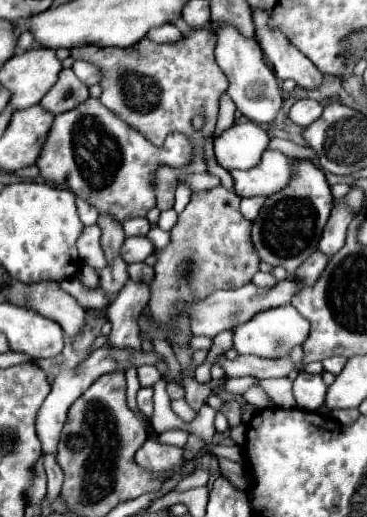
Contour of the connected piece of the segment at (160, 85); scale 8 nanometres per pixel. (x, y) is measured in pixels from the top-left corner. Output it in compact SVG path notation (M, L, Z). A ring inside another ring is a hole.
M194 28L174 44L140 40L130 48L82 46L70 52L74 58L92 62L102 70L100 102L130 128L144 134L154 146L162 146L168 134L180 132L190 138L194 150L202 150L204 138L216 126L218 98L228 88L228 80L214 60L214 46L216 34L212 30ZM198 114L206 120L202 132L192 128L192 118Z

